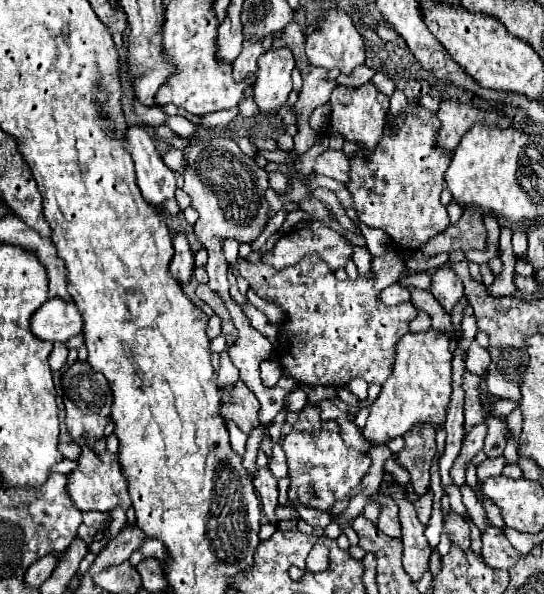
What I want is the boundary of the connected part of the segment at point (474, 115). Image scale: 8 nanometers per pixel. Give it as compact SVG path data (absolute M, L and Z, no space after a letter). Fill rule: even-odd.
M442 101L438 109L438 119L442 121L438 145L448 151L454 151L462 135L476 123L488 123L502 129L508 129L512 125L510 119L502 113L482 111L472 103L460 103L460 101Z

